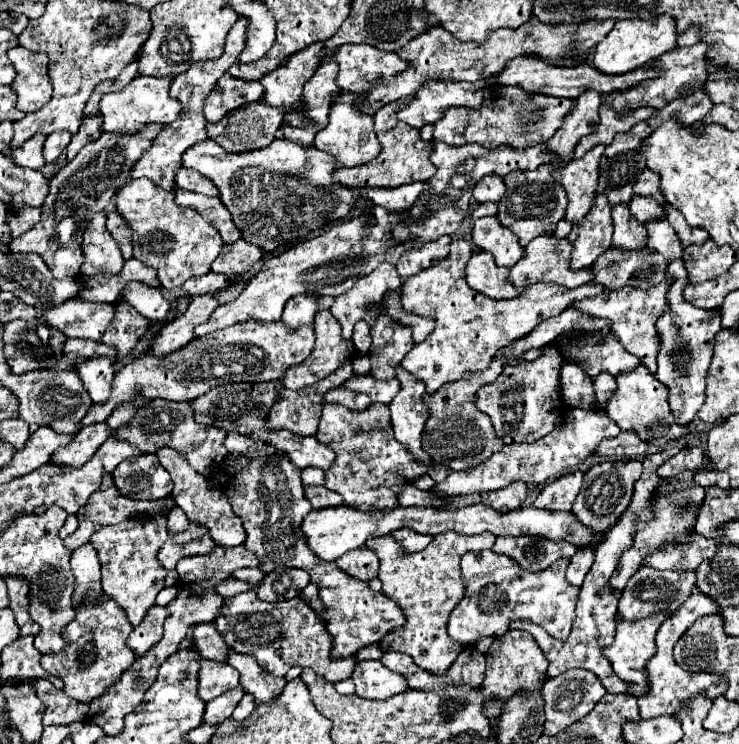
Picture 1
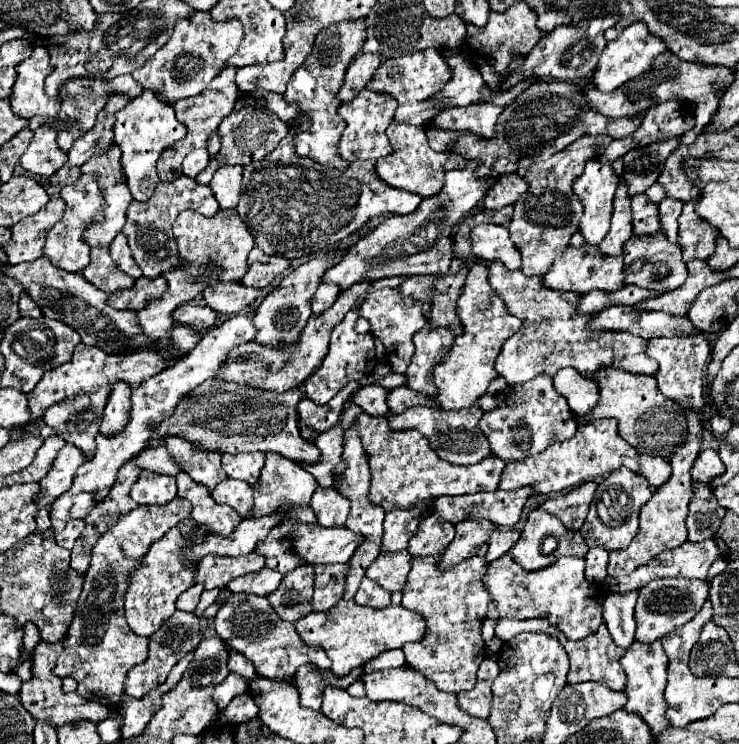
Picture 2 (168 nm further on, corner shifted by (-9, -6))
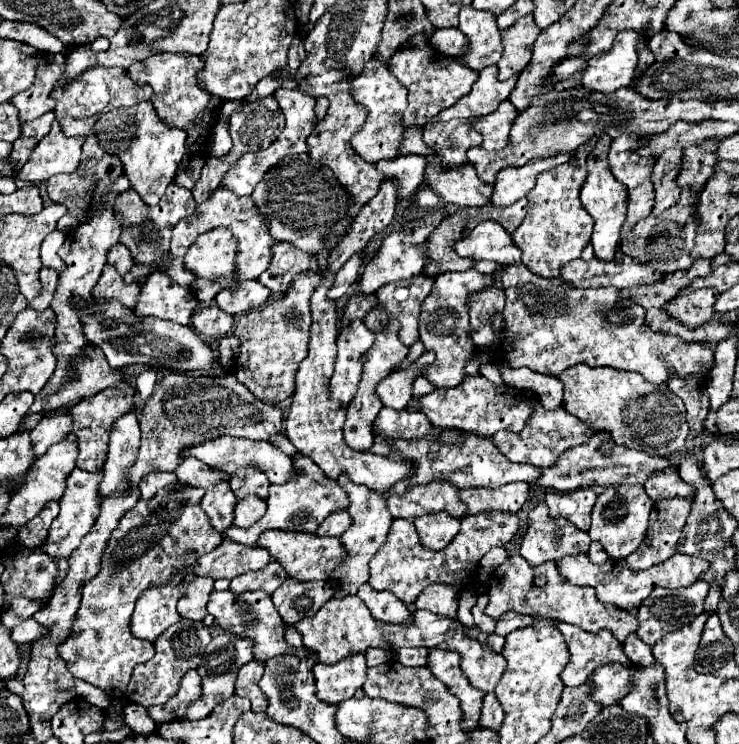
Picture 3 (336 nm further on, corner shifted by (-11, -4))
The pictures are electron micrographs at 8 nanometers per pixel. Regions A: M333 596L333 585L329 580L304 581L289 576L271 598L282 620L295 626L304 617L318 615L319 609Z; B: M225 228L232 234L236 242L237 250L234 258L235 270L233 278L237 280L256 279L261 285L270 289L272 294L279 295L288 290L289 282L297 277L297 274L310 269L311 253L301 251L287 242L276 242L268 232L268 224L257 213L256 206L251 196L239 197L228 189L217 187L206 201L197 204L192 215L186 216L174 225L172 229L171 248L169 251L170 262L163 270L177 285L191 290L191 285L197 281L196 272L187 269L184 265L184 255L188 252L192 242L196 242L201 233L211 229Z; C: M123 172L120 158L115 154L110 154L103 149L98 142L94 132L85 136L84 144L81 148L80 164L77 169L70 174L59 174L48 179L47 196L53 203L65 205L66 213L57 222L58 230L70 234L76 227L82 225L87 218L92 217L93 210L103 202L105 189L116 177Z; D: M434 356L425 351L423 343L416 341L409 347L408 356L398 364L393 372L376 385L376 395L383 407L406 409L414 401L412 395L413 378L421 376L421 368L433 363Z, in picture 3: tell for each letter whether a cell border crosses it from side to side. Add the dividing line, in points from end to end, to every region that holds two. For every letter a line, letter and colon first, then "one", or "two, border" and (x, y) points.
A: one
B: two, border (276, 244), (270, 248), (271, 256), (268, 259), (267, 267), (257, 277), (258, 279)
C: one
D: two, border (425, 351), (405, 369), (393, 371)

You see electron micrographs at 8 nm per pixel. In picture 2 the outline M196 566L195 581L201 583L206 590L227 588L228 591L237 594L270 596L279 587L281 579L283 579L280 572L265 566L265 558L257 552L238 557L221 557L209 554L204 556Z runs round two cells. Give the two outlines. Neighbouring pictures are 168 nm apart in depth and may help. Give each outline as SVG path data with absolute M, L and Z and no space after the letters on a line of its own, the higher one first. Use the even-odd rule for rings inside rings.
M257 552L238 557L221 557L214 554L204 556L197 563L195 581L207 590L224 589L226 585L242 575L261 571L265 558Z
M264 566L261 571L253 572L232 579L226 588L237 594L254 594L258 596L270 596L279 587L283 579L280 572Z

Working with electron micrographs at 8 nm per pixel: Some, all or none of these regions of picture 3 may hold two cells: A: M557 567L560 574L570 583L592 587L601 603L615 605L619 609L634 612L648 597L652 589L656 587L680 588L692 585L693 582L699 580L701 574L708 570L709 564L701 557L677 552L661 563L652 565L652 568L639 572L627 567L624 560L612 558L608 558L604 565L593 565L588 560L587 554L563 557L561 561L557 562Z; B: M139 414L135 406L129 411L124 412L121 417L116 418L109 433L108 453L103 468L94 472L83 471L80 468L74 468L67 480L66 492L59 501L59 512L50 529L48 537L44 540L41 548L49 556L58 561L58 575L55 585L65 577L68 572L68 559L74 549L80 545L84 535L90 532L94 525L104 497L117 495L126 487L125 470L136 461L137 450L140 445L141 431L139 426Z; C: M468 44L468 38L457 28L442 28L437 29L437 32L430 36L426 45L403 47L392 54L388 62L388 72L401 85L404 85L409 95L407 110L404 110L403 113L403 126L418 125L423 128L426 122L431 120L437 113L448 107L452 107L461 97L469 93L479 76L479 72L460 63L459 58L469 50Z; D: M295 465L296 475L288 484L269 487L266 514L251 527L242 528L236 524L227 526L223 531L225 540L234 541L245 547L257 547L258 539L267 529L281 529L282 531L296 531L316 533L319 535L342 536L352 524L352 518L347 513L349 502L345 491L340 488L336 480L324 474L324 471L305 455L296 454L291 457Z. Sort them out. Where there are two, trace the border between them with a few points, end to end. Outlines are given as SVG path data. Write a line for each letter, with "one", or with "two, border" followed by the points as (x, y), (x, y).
A: one
B: two, border (103, 468), (103, 475), (98, 485), (98, 492), (103, 497)
C: two, border (428, 42), (438, 54), (451, 56), (458, 60)
D: two, border (346, 510), (342, 508), (333, 509), (319, 524), (315, 532)

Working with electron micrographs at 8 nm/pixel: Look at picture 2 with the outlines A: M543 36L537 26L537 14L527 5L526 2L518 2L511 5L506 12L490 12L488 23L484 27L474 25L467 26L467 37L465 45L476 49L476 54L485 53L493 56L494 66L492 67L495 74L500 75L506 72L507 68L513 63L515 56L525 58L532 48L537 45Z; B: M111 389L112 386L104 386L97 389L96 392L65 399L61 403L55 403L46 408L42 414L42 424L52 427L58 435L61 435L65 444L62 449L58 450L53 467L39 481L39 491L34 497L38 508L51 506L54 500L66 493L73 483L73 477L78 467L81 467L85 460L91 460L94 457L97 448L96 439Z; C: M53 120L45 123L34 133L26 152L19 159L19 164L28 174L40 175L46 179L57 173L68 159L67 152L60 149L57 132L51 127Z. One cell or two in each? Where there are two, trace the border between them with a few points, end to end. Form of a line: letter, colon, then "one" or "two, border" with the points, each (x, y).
A: one
B: two, border (65, 442), (67, 441), (77, 446), (85, 459)
C: one

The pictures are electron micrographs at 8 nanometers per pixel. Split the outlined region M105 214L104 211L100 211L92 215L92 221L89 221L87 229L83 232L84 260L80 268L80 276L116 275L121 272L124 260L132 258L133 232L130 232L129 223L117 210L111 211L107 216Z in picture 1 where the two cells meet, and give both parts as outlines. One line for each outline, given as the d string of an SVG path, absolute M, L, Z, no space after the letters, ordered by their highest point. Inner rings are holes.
M117 210L111 211L106 216L106 228L110 236L118 243L118 249L121 249L123 260L129 260L133 254L133 232L130 232L130 225L122 218Z
M100 211L92 215L92 221L83 232L82 252L84 260L80 276L116 275L124 264L118 243L110 236L106 228L106 213Z

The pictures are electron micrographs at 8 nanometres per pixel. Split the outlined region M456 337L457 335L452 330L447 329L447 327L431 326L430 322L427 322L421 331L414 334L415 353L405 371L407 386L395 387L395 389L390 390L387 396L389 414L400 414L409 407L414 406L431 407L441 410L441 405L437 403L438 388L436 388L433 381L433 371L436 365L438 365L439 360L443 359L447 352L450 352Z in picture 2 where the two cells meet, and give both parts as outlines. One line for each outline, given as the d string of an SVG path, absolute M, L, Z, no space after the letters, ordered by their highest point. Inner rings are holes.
M430 322L414 334L415 353L405 371L408 388L429 398L437 398L438 388L433 381L433 371L439 360L450 352L456 337L447 327L431 326Z
M407 386L395 387L391 389L387 396L389 414L400 414L409 407L424 406L441 410L441 405L437 403L437 398L429 398L426 394L418 394Z

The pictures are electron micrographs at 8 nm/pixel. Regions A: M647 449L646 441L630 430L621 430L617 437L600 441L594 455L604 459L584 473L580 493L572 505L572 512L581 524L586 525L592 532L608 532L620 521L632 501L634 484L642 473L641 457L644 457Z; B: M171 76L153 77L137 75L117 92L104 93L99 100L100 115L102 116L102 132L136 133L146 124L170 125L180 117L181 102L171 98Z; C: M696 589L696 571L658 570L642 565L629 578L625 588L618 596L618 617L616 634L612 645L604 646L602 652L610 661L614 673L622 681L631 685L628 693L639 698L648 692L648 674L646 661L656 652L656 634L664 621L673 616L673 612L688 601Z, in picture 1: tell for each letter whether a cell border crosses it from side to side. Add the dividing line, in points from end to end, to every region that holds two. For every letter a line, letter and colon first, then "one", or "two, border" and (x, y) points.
A: two, border (640, 458), (636, 456), (604, 459)
B: one
C: two, border (672, 612), (664, 610), (653, 615), (644, 616), (641, 619), (619, 619)

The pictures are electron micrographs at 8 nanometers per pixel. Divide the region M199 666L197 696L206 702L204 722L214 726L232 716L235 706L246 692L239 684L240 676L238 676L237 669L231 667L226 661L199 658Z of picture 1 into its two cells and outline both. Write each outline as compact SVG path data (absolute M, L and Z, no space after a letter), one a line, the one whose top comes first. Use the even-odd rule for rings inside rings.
M199 658L199 666L197 696L204 702L239 685L240 676L237 669L226 661Z
M239 684L229 691L221 693L219 697L206 701L204 722L214 726L224 719L228 719L229 716L232 716L235 706L241 701L244 693L246 693L245 690Z

